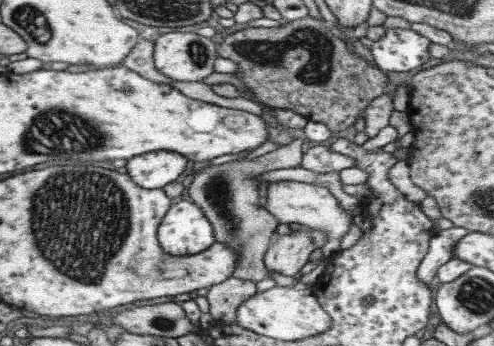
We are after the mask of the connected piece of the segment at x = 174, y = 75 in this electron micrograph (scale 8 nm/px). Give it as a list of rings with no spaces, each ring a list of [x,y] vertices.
[[[172,32],[161,35],[155,42],[155,66],[162,75],[176,81],[201,82],[214,73],[214,60],[217,58],[217,48],[210,38],[195,32]]]

